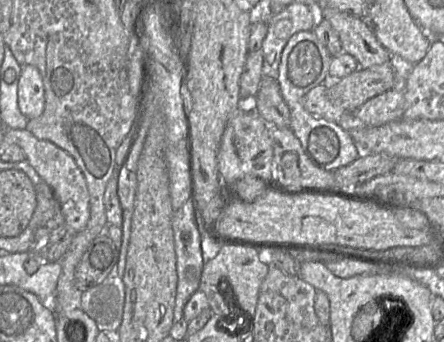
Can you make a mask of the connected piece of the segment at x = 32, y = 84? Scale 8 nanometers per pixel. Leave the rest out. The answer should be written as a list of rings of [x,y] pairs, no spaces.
[[[22,65],[18,82],[18,106],[27,119],[39,117],[44,110],[45,91],[42,77],[33,65]]]

